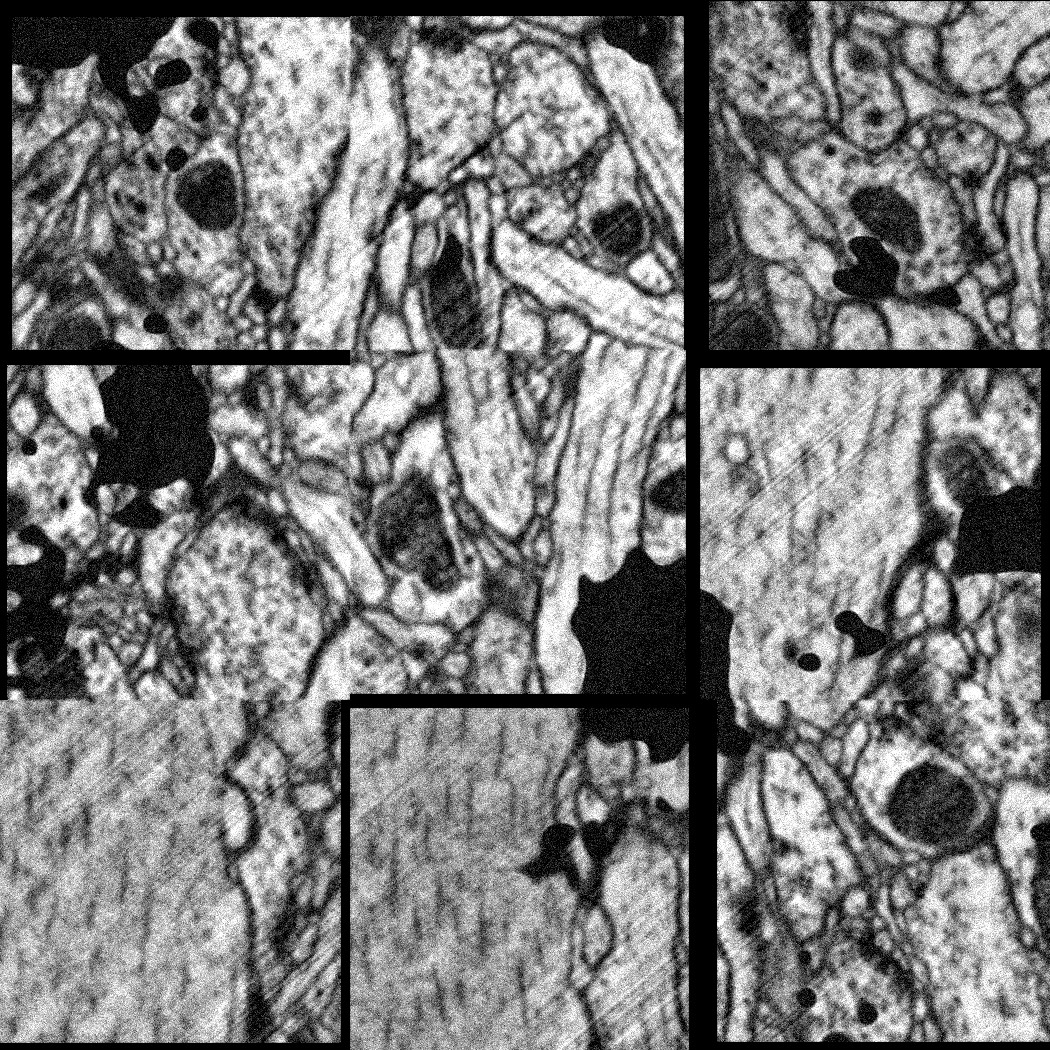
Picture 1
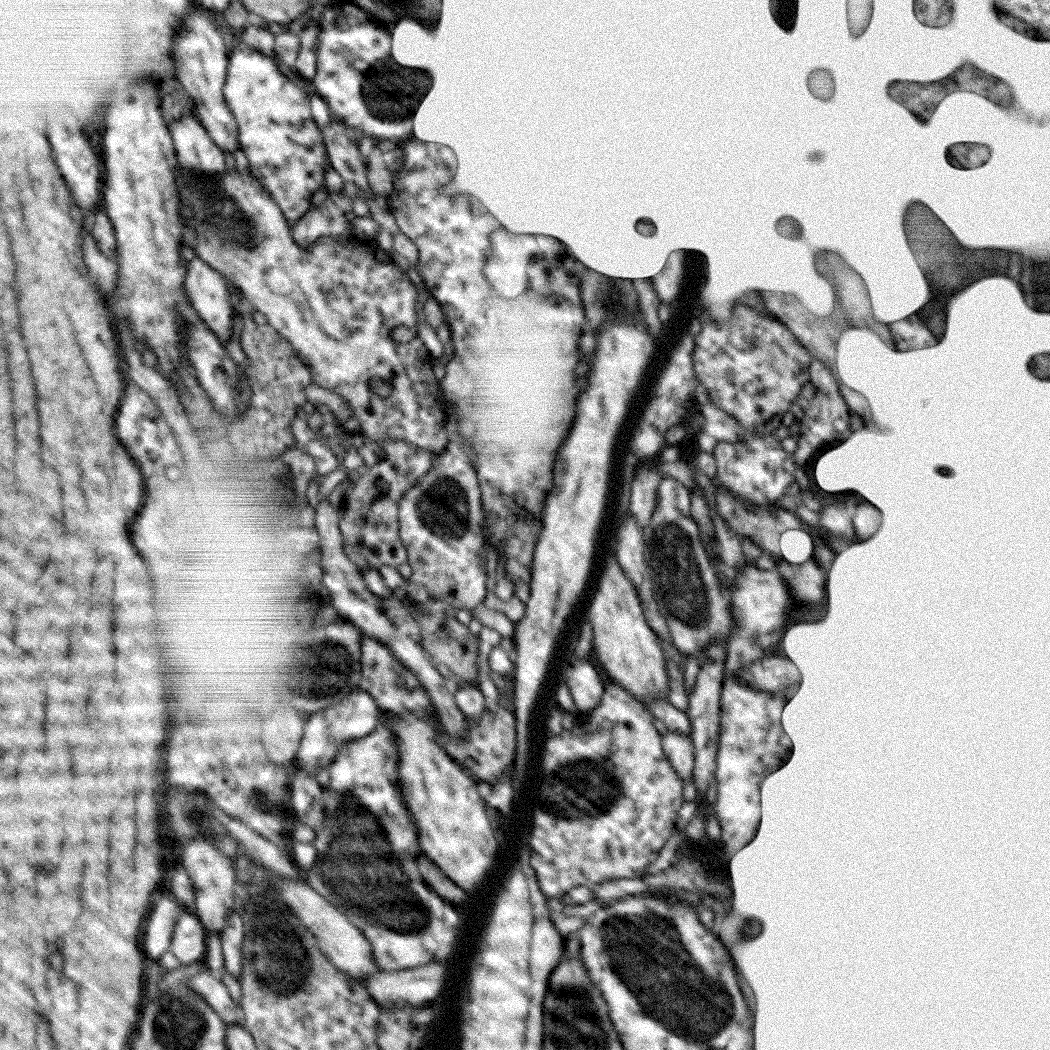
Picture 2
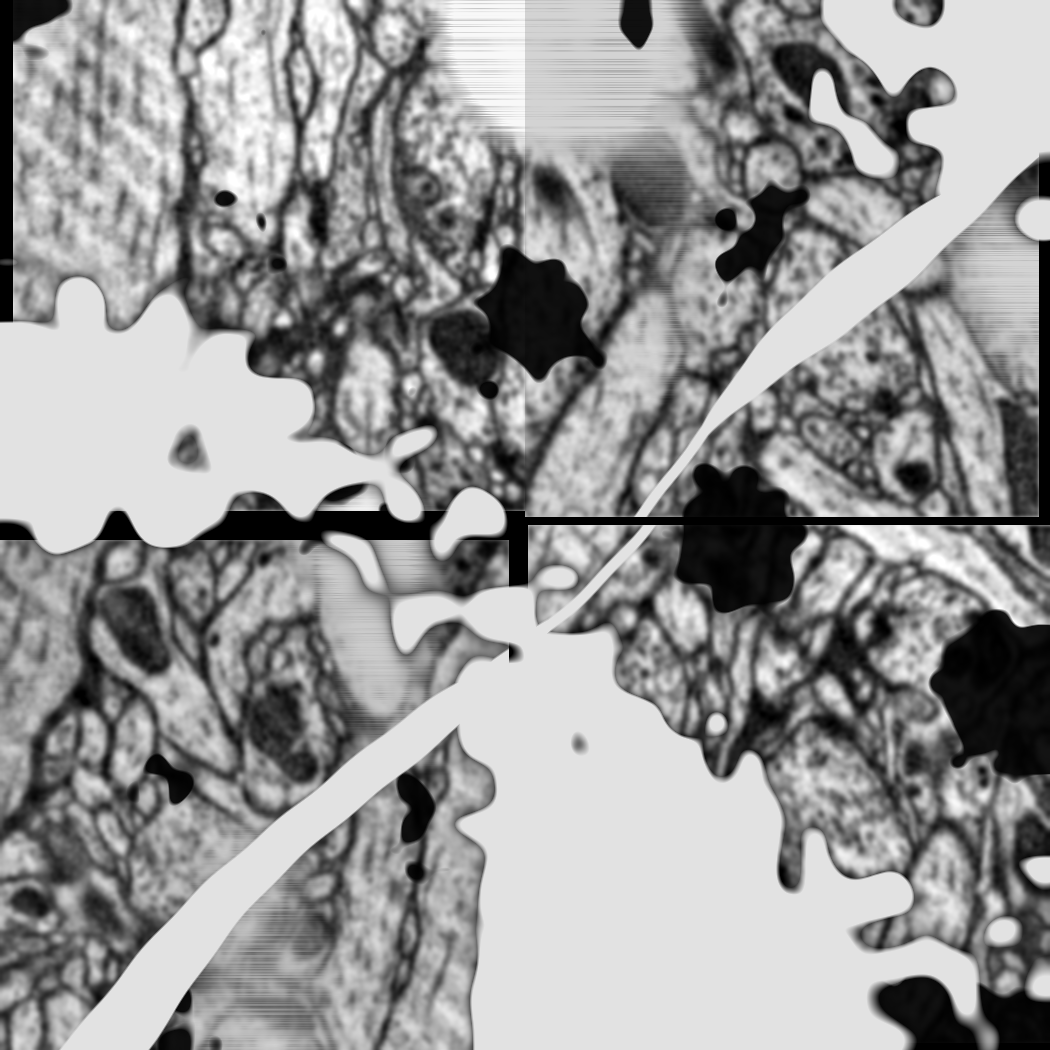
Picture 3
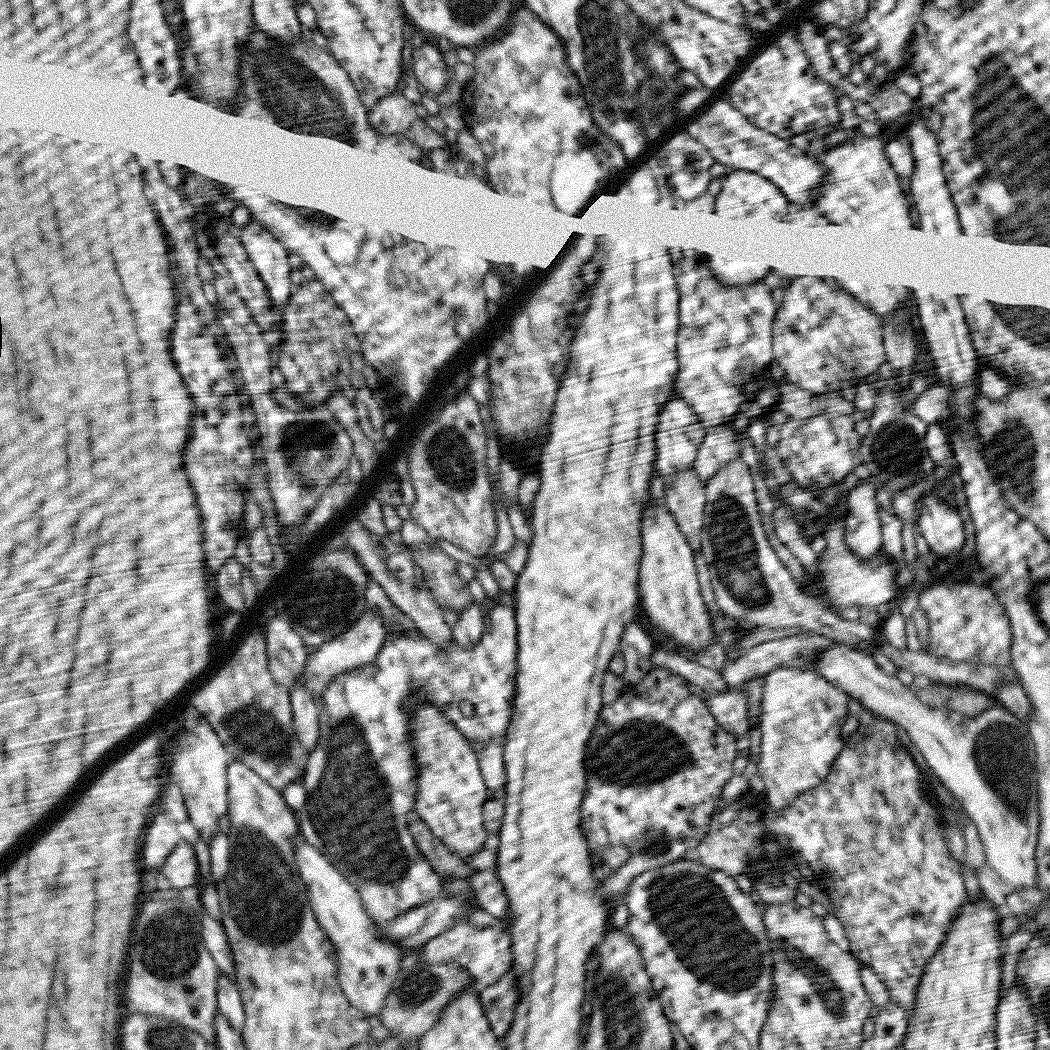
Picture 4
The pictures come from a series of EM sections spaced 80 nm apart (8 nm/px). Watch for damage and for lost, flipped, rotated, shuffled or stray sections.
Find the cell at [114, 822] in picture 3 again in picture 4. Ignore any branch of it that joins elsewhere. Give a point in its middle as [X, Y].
[231, 1000]

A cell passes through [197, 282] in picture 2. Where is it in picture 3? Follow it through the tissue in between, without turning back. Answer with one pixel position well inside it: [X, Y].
[305, 82]

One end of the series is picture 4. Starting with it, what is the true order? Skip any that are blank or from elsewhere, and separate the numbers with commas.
4, 2, 1, 3

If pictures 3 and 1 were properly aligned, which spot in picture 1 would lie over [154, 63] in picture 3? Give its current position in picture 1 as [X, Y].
[554, 996]

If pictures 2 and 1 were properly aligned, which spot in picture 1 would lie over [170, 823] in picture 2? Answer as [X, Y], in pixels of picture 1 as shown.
[940, 482]

